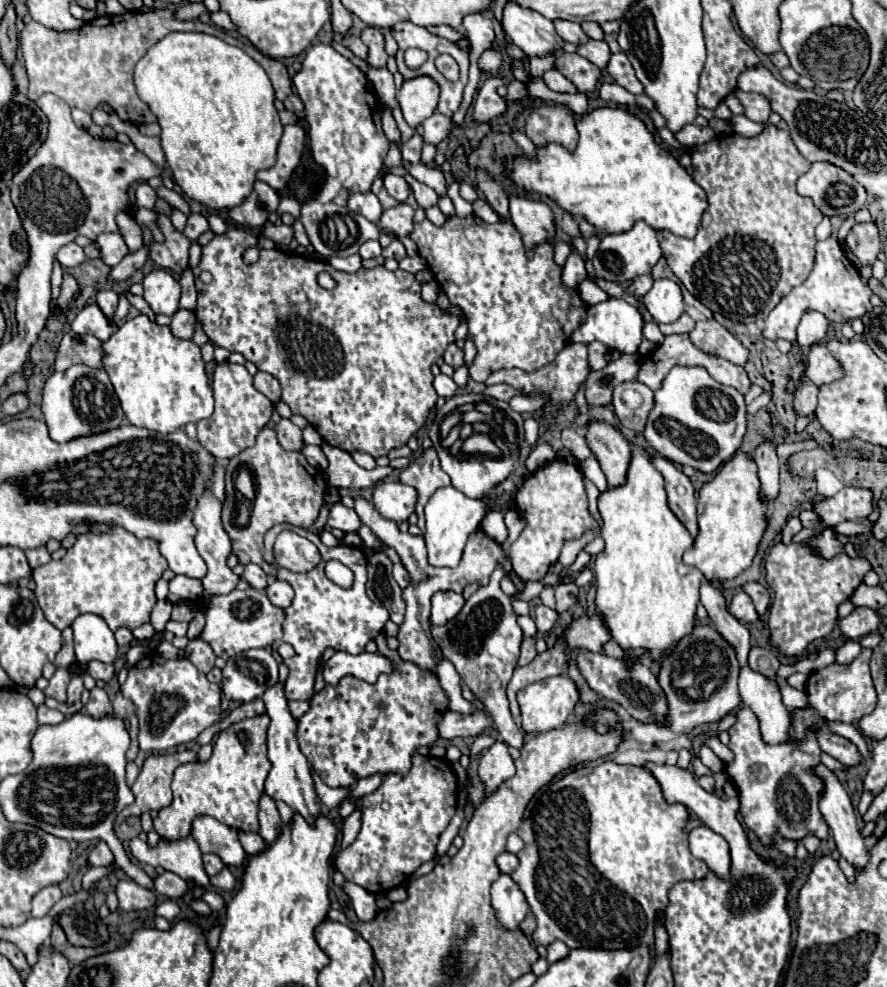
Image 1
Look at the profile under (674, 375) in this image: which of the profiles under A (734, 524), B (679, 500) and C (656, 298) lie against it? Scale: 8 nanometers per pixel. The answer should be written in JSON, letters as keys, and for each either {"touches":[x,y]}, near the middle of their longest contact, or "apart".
{"A":{"touches":[727,460]},"B":{"touches":[666,458]},"C":"apart"}

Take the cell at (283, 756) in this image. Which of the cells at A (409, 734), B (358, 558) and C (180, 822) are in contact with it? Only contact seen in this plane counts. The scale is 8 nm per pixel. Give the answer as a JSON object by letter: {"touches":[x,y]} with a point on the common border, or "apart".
{"A":{"touches":[299,746]},"B":{"touches":[284,693]},"C":{"touches":[267,752]}}

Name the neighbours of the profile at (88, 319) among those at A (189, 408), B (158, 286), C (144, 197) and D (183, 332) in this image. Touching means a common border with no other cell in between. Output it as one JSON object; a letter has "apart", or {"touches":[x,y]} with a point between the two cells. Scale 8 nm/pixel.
{"A":{"touches":[109,336]},"B":"apart","C":"apart","D":"apart"}

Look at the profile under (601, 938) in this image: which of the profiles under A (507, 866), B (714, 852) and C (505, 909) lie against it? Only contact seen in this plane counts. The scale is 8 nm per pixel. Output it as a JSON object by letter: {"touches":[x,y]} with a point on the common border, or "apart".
{"A":{"touches":[518,864]},"B":{"touches":[695,856]},"C":{"touches":[522,892]}}

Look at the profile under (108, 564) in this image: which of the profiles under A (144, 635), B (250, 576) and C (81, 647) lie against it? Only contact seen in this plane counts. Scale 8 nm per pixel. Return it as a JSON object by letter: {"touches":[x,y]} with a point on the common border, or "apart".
{"A":{"touches":[139,625]},"B":"apart","C":{"touches":[97,615]}}

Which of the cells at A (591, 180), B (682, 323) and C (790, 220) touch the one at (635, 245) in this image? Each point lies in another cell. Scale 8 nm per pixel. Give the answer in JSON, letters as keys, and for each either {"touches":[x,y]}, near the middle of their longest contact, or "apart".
{"A":{"touches":[631,227]},"B":"apart","C":{"touches":[659,243]}}

